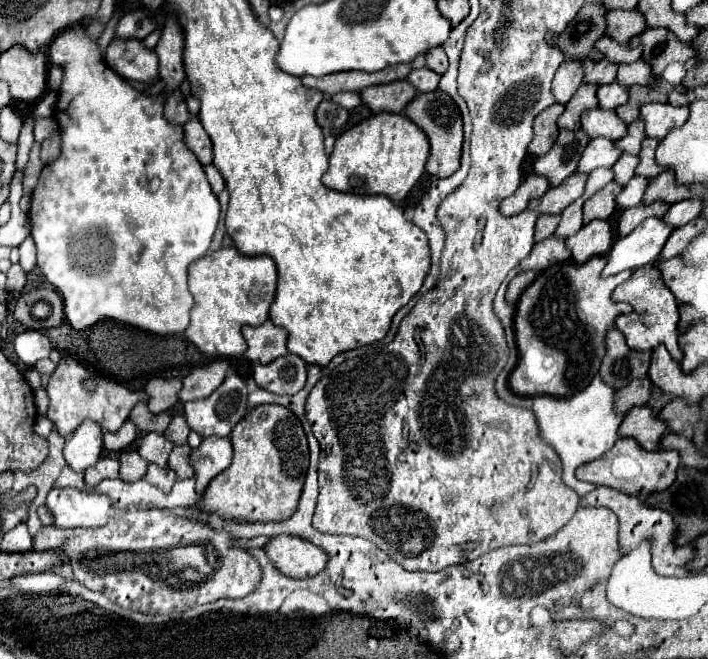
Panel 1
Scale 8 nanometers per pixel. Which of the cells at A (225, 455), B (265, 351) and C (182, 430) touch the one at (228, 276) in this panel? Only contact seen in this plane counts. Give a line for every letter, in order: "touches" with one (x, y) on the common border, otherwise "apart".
A: apart
B: touches (244, 336)
C: apart

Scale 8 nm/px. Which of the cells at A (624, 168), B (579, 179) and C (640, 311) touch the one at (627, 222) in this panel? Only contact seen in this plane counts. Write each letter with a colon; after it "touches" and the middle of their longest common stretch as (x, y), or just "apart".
A: apart
B: apart
C: apart

